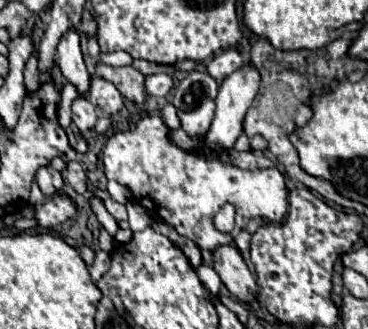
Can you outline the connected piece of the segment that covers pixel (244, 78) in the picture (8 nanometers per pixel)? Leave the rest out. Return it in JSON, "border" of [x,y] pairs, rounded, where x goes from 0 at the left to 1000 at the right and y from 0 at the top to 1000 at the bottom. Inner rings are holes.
{"border":[[[685,191],[679,198],[658,198],[652,210],[641,210],[630,228],[620,228],[603,246],[592,295],[587,295],[587,356],[582,356],[565,404],[560,404],[560,429],[571,435],[576,453],[587,453],[587,459],[630,453],[636,429],[658,404],[663,350],[668,350],[674,325],[685,319],[685,307],[690,307],[690,295],[701,283],[701,264],[707,264],[707,222],[696,216],[696,204]]]}

